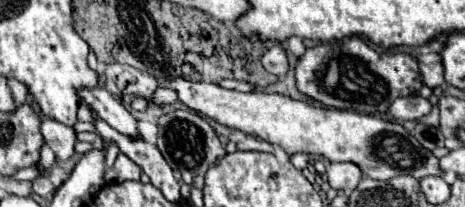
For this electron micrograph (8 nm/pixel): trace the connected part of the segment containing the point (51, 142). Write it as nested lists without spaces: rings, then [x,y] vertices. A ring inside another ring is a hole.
[[[42,118],[40,122],[40,132],[48,146],[54,150],[56,158],[68,160],[74,154],[74,144],[76,144],[76,132],[70,126],[64,126],[52,118]]]

